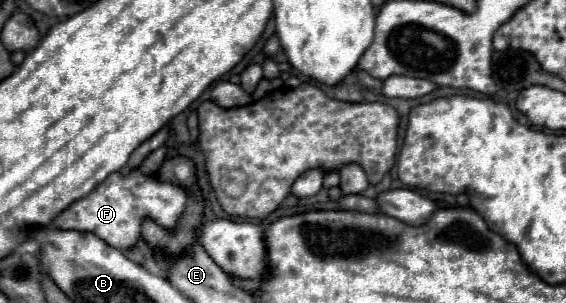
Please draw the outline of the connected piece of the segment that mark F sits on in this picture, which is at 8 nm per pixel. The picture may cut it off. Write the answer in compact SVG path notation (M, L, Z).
M133 168L127 176L119 172L111 174L89 196L73 202L65 212L61 212L53 220L53 228L93 232L117 250L131 250L141 238L141 224L145 218L151 218L167 232L173 232L173 228L177 228L181 214L185 212L185 206L187 192L181 186L169 184L155 174L141 174L139 168Z

